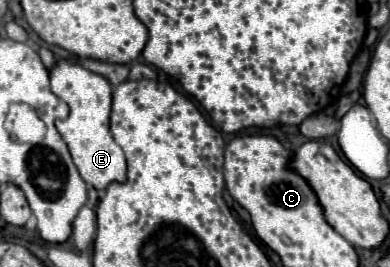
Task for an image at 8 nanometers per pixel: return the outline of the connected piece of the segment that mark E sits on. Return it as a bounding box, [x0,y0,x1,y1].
[50,58,126,190]

